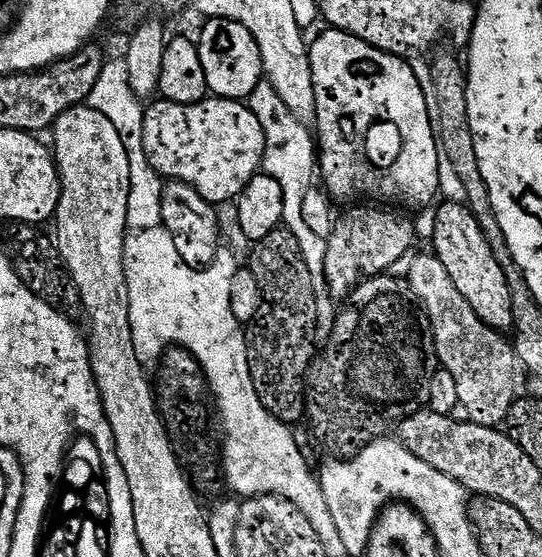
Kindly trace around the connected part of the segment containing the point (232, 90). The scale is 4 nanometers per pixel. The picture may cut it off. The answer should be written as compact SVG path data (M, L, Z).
M211 18L205 25L202 35L197 35L196 41L200 62L204 64L207 91L220 98L249 99L264 78L260 48L252 32L248 32L244 24L227 18Z

